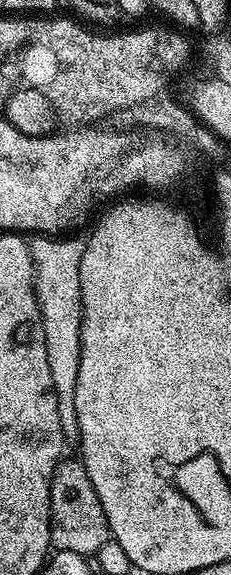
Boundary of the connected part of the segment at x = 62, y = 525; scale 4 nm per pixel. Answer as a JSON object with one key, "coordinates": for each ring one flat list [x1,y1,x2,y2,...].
{"coordinates":[[79,458,61,459,50,485,50,509,52,510,52,547,56,551,78,553,85,557,95,556,102,545,110,542,110,532,106,521,106,509,102,509,102,499,94,490,94,481,86,471,84,461]]}

